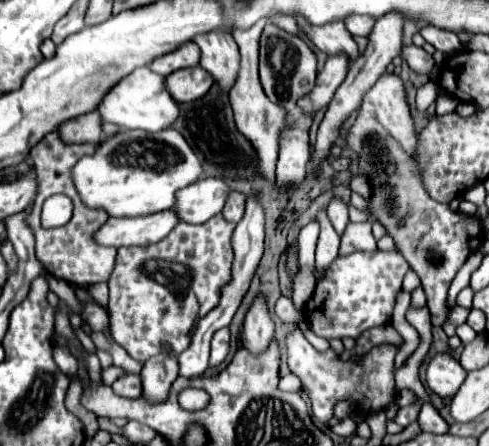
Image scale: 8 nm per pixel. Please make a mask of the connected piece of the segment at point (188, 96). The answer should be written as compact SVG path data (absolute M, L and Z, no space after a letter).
M202 66L182 68L178 72L172 72L166 78L166 86L170 88L170 94L174 96L174 100L178 102L192 102L202 98L212 84L214 84L214 78Z

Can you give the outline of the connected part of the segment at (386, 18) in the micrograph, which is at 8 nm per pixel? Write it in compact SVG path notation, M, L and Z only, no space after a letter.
M388 12L384 16L380 16L372 28L372 34L370 34L370 42L368 42L368 48L366 52L358 58L358 68L354 68L354 72L348 70L348 76L346 80L340 84L340 88L336 90L334 94L334 100L330 102L326 114L324 114L324 120L318 128L318 140L316 140L316 146L314 146L314 158L316 160L324 160L328 158L330 154L330 146L334 144L334 140L338 138L338 130L342 126L342 122L358 110L358 100L362 100L362 92L366 92L366 88L370 88L370 84L374 84L374 80L378 80L378 76L382 76L382 72L386 72L386 66L400 54L400 48L402 48L402 26L404 26L404 12Z

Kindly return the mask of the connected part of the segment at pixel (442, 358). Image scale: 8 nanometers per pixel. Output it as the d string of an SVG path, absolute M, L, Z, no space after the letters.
M438 352L428 362L426 384L432 392L436 392L442 398L452 398L454 392L458 392L458 388L462 386L464 378L466 378L466 370L448 352Z

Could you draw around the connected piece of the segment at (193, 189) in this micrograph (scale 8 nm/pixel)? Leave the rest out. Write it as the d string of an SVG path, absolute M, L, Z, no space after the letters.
M202 178L178 192L176 212L180 220L188 224L208 222L212 216L220 214L232 188L218 178Z

